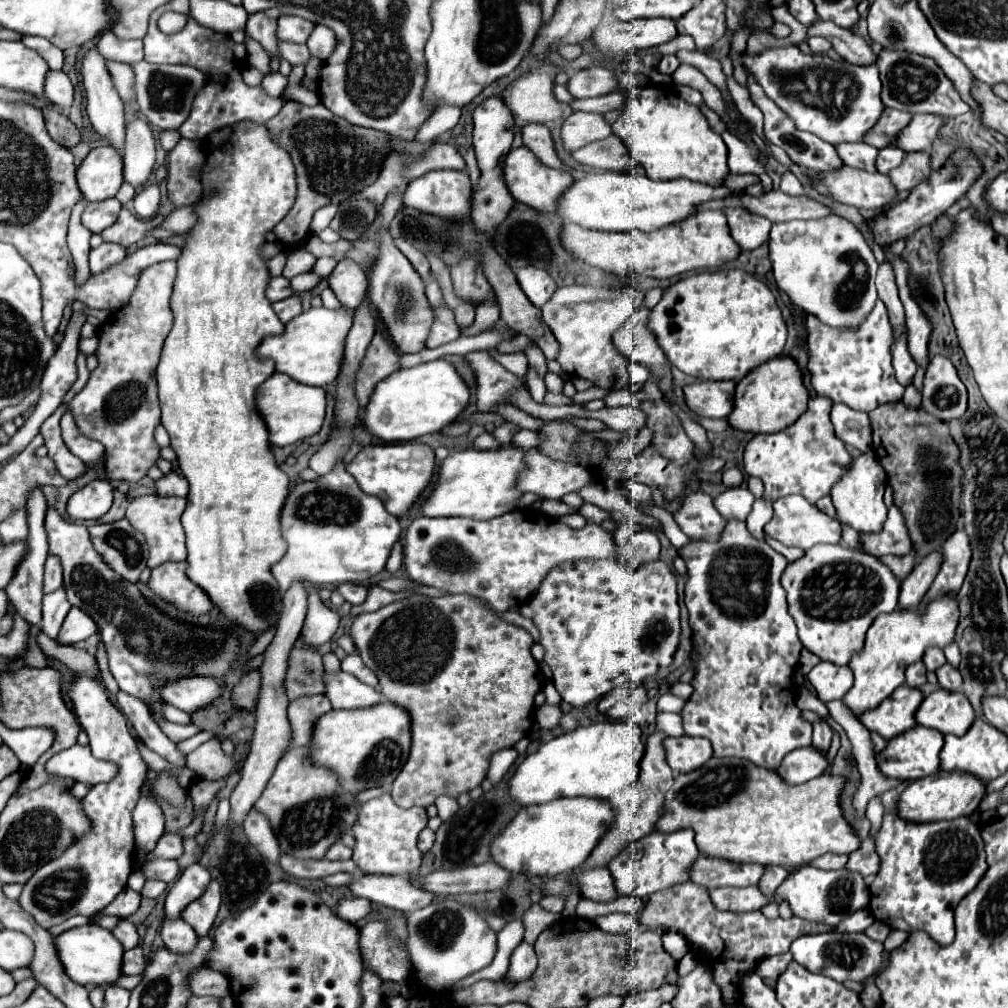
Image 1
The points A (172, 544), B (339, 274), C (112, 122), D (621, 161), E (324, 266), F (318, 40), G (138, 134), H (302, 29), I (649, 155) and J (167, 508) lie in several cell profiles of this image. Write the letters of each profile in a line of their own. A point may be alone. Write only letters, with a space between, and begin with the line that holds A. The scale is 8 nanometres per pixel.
A J
B
C
D
E
F
G
H
I

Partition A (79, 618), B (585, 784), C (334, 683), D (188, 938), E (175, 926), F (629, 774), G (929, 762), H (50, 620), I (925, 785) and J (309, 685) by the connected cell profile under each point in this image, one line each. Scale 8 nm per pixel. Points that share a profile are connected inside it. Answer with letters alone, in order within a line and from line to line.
A
B F
C
D E
G
H
I
J

